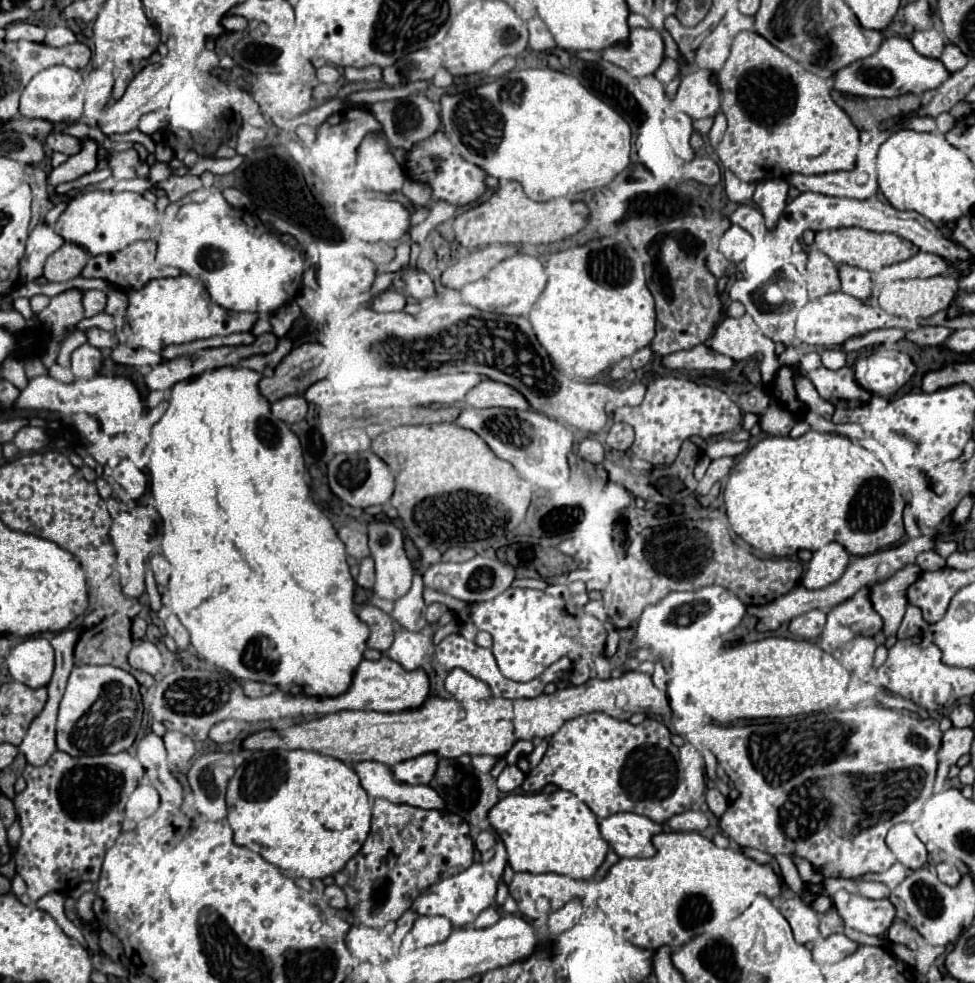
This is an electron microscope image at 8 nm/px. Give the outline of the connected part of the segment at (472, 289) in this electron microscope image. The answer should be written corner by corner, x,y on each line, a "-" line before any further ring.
516,254
516,256
506,258
500,264
496,264
482,280
466,284
460,290
460,296
462,296
462,302
466,302
478,310
484,310
484,312
526,316
530,312
534,300
538,300
538,296
542,294
544,286
546,286
546,272
544,272
544,266
540,264
540,260
534,256
528,256
528,254

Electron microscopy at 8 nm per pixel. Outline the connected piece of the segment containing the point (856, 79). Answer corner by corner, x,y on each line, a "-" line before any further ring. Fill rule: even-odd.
886,36
878,52
868,58
856,60
846,68
840,68
838,72
834,72
832,80
838,92
866,98
894,98
902,94
924,94
926,90
938,88
948,76
950,74
940,60
930,60
914,52
914,46
906,38

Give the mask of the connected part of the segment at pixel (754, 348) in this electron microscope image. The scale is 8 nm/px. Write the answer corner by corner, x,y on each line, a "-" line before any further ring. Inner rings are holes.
746,314
720,322
710,338
710,348
732,360
748,360
756,354
766,356
768,352
774,354
774,342
766,340
766,336
754,328
754,320

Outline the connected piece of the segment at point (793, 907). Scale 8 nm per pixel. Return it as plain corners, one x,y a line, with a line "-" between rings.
790,896
790,898
782,900
778,908
780,908
782,916
788,920
796,942
808,944
808,942
816,942
820,938
820,932
818,932
820,916
808,904
804,904
804,900
800,896

